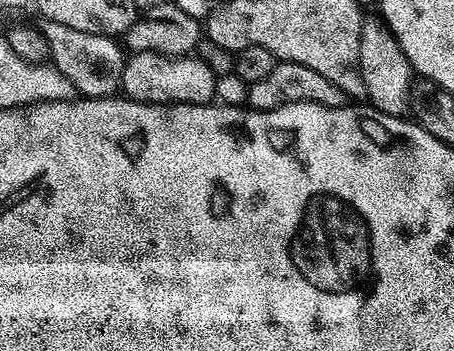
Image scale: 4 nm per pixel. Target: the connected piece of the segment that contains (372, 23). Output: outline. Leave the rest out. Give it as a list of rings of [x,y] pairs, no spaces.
[[[367,17],[362,23],[360,36],[360,56],[358,71],[364,80],[365,101],[374,109],[397,118],[409,115],[412,110],[412,91],[415,89],[416,75],[410,61],[394,39],[394,34],[386,27],[381,17]]]

